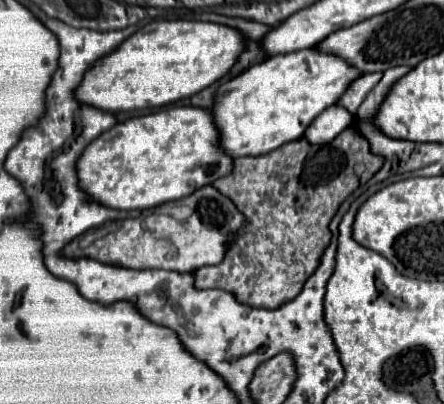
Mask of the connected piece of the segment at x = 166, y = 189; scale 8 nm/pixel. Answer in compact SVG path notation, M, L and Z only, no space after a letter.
M169 106L153 114L129 118L93 140L77 162L79 186L99 204L117 210L147 210L165 202L181 200L201 186L213 184L215 178L233 172L233 156L221 146L221 132L215 124L213 110L195 106Z

